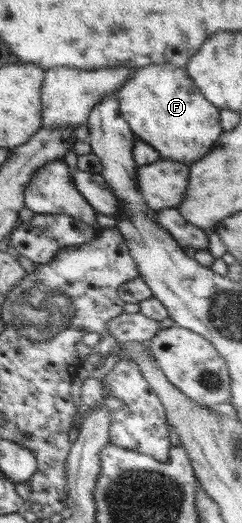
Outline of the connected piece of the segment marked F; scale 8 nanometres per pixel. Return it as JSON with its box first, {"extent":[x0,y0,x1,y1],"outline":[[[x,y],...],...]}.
{"extent":[117,63,225,165],"outline":[[[171,63],[138,67],[121,85],[117,97],[121,114],[138,139],[148,142],[163,159],[192,165],[207,155],[225,132],[220,108],[199,90],[186,68]]]}

